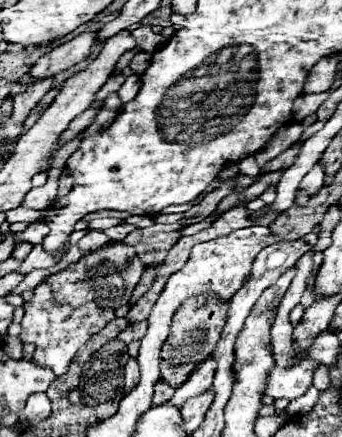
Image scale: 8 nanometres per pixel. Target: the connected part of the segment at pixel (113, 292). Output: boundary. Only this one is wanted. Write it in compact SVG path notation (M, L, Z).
M109 244L103 246L101 250L95 250L95 254L85 254L77 264L69 266L61 274L51 276L51 288L57 302L69 302L71 306L97 302L99 306L119 308L129 304L143 270L145 264L139 260L135 248L127 244Z

